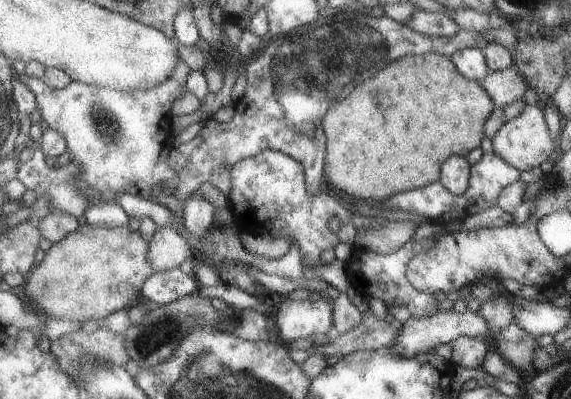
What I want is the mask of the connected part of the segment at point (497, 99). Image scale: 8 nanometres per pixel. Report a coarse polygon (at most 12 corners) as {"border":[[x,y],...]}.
{"border":[[512,65],[480,80],[494,108],[520,100],[527,89]]}

